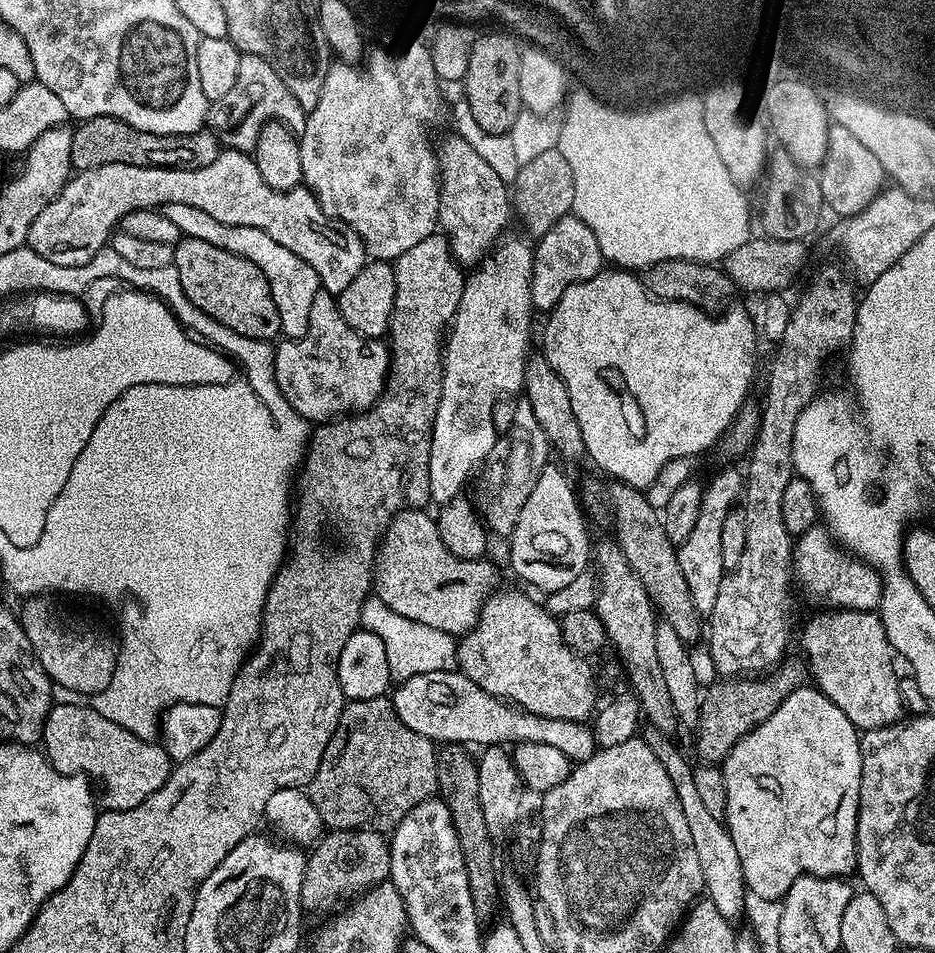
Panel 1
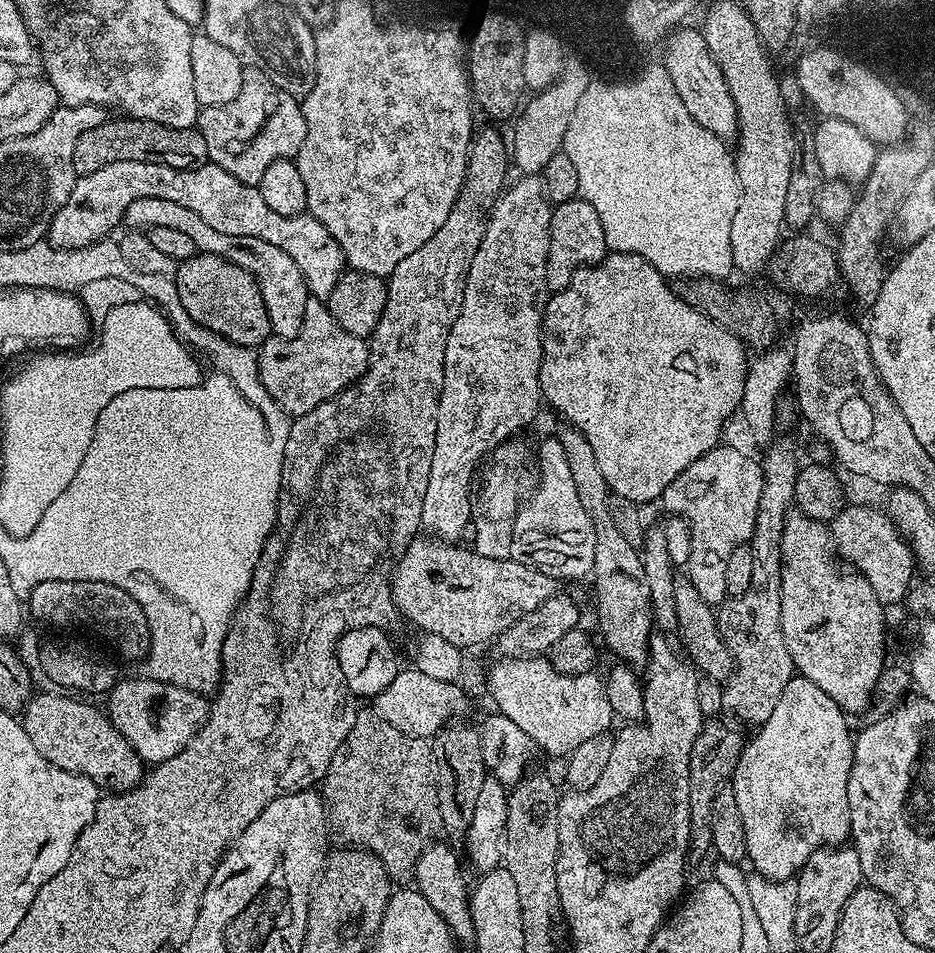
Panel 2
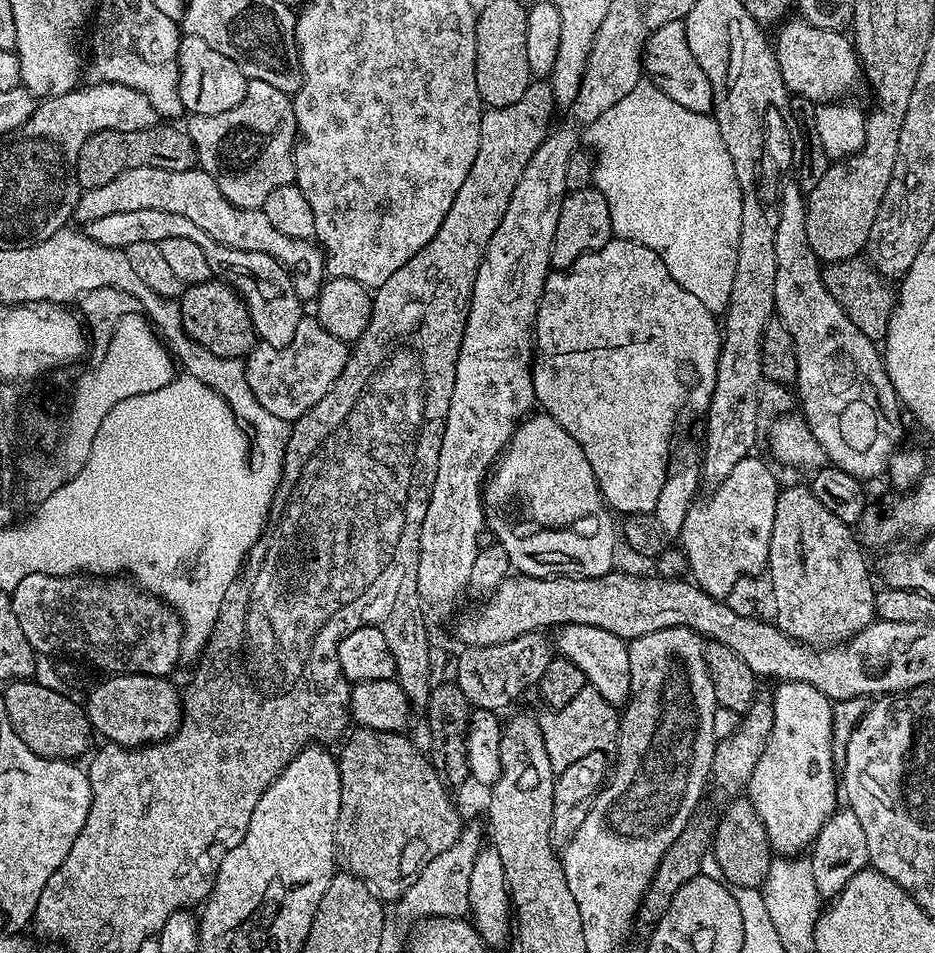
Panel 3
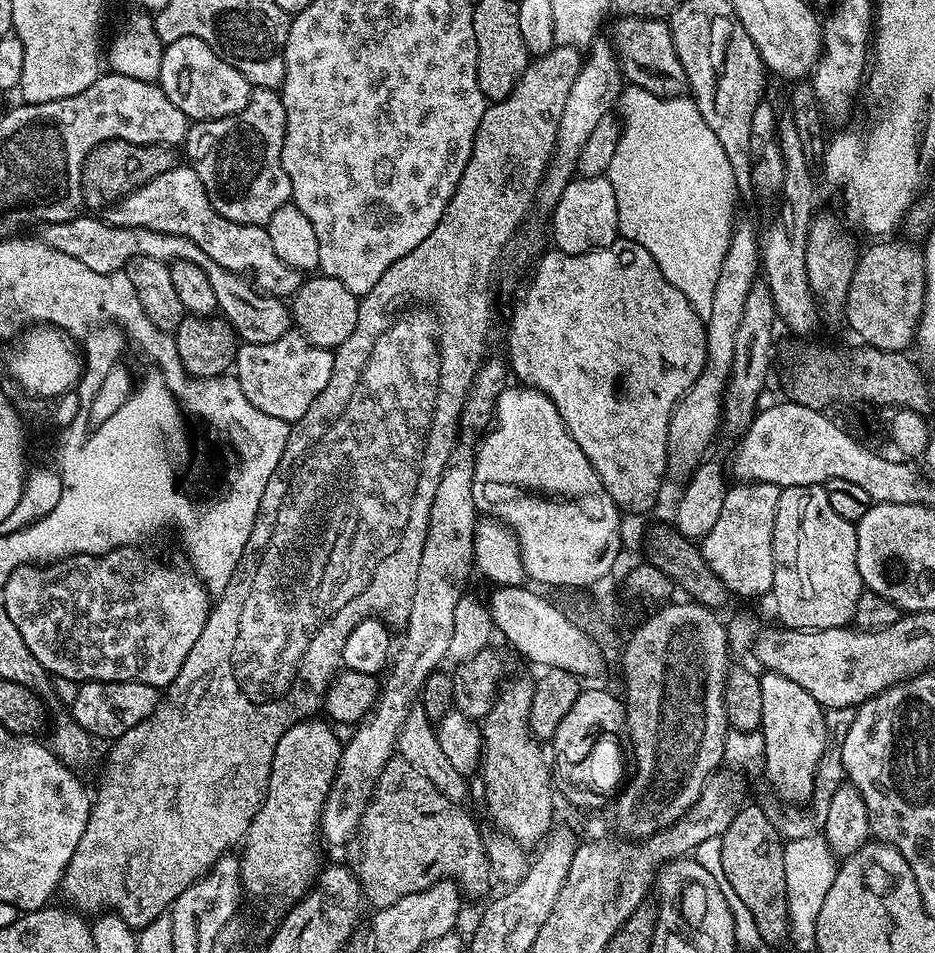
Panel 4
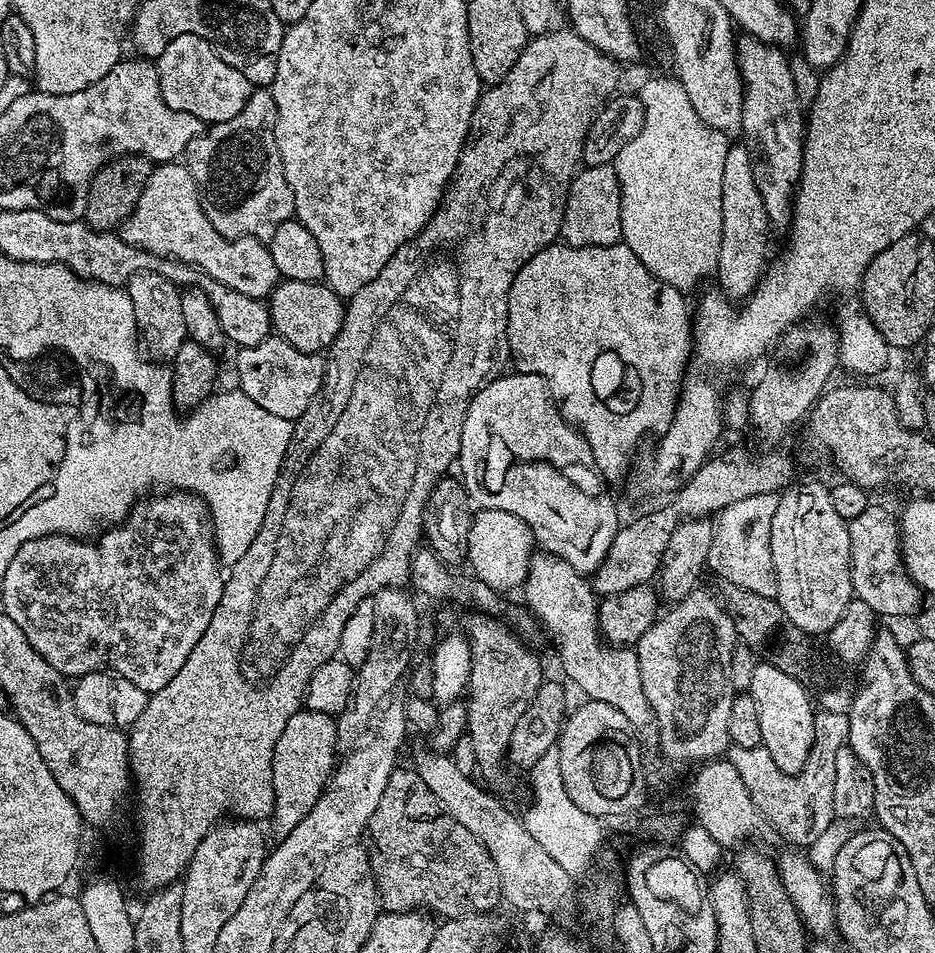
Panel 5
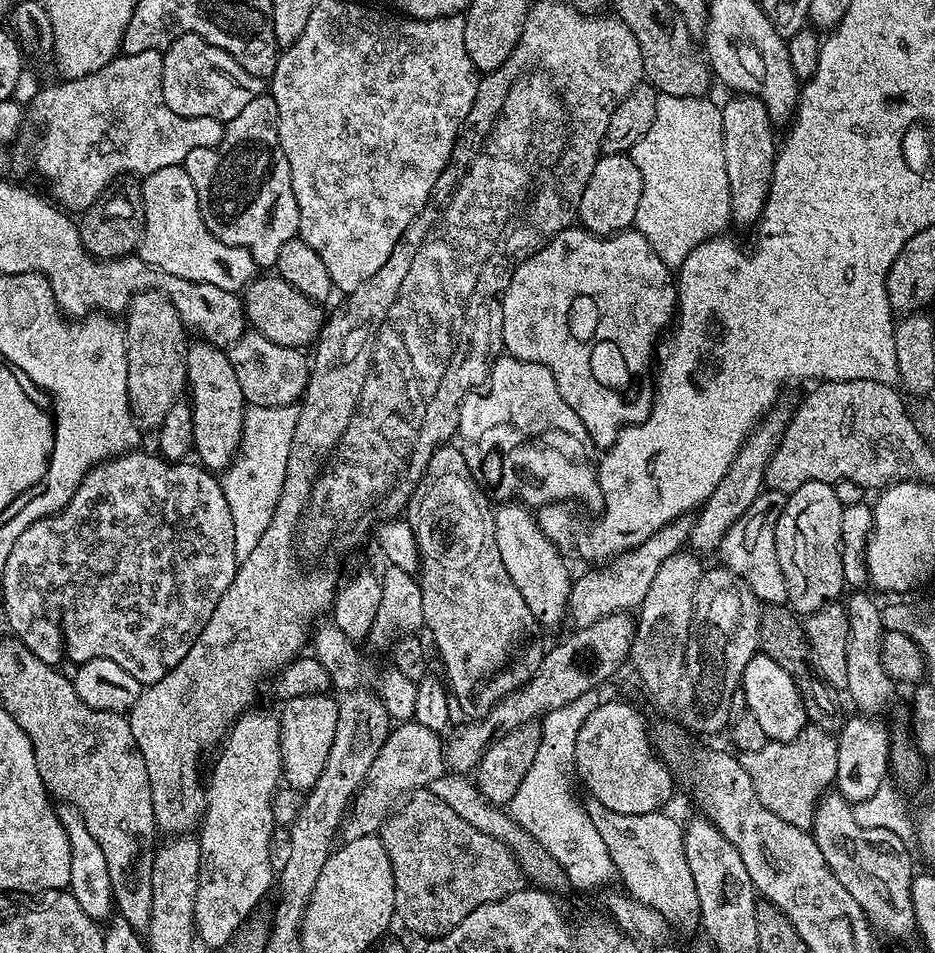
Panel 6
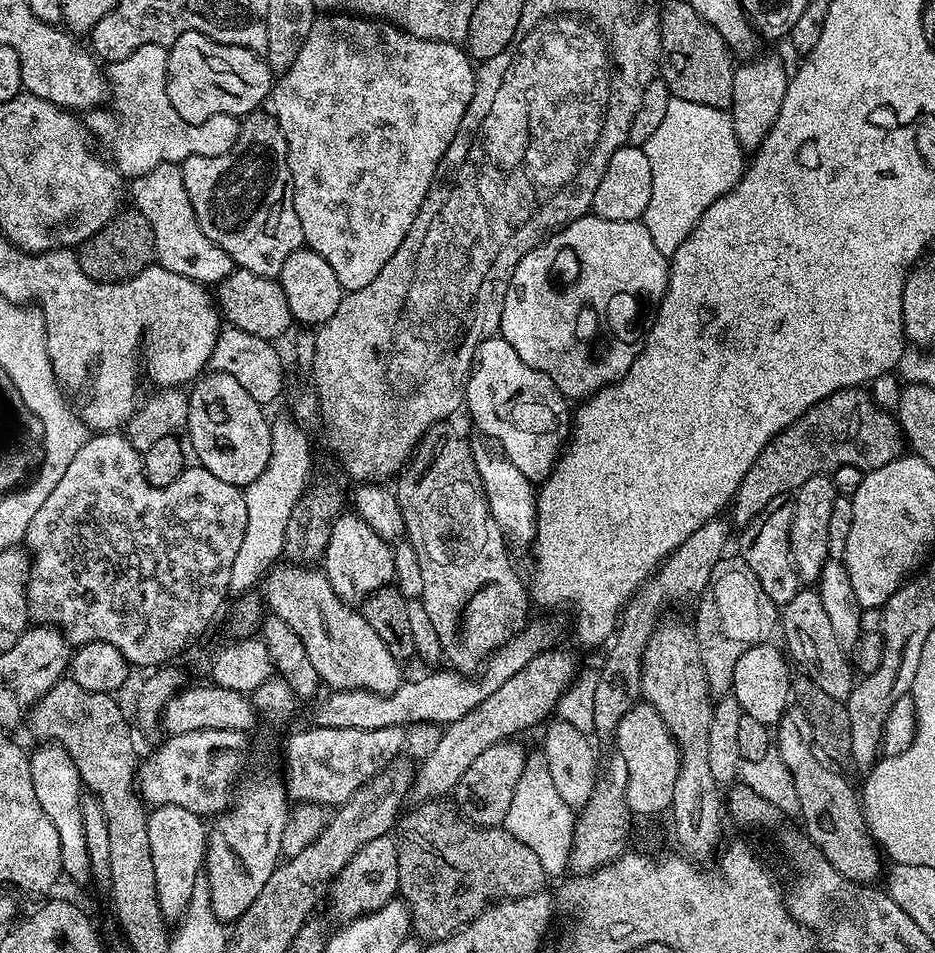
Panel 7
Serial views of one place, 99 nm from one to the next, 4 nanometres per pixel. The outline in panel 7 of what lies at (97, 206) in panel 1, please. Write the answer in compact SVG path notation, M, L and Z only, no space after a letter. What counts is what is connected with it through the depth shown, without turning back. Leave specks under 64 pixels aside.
M160 164L154 170L135 177L130 184L130 196L136 199L135 211L141 212L154 230L155 263L205 286L219 285L234 271L230 254L202 234L194 206L190 206L190 194L186 194L184 170L180 164Z

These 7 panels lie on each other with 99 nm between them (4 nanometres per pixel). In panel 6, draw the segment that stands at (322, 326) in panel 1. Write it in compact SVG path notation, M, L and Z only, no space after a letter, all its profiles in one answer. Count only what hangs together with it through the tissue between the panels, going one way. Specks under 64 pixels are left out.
M248 330L227 349L227 354L234 366L234 374L238 374L238 386L242 386L242 394L249 405L286 406L303 397L308 385L310 360L301 349L278 346L278 342L270 342L270 338L262 333Z

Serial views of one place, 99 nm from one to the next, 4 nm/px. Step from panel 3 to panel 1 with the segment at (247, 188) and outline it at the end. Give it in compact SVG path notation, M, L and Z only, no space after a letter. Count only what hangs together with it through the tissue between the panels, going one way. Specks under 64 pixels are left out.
M241 55L238 62L238 79L234 81L230 94L219 100L218 108L224 116L209 115L207 127L216 133L216 139L225 149L234 152L251 153L264 127L273 122L284 124L297 134L304 131L306 110L298 102L298 98L290 94L284 80L266 58Z

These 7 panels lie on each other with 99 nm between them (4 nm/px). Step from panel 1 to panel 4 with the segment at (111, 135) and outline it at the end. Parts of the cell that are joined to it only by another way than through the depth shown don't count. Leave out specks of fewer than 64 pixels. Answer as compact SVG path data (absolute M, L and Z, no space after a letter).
M107 140L94 146L80 166L83 207L88 210L107 209L135 188L158 178L158 174L177 167L176 152L175 147L166 144L135 144L125 140Z

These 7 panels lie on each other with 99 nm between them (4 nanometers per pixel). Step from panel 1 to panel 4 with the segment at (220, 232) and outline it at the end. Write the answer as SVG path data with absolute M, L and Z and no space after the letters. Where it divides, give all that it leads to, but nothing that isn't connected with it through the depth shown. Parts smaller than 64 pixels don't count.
M81 214L75 220L43 225L43 243L50 245L54 250L62 250L62 254L78 258L78 262L90 266L90 270L98 270L99 273L119 272L132 258L139 255L165 262L192 260L202 270L206 270L206 278L210 278L219 315L227 320L228 325L245 344L278 342L278 338L285 336L293 327L289 305L281 297L270 296L249 281L248 285L244 281L247 279L241 273L218 266L218 262L214 262L214 258L210 258L210 254L206 254L206 250L199 248L190 238L162 234L149 228L119 228L109 224L107 219L95 220L92 216L95 215Z

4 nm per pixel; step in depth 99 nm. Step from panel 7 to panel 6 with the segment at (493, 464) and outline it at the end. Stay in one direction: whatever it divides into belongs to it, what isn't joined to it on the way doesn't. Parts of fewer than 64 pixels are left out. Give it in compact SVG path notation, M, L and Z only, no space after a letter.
M504 502L499 505L500 509L495 509L494 519L496 521L496 541L498 542L498 554L502 554L502 563L506 565L506 574L514 581L514 586L518 586L518 594L526 598L526 606L530 606L530 614L541 626L556 624L560 619L568 616L568 599L570 598L573 573L568 573L568 564L559 548L540 528L540 521L534 515L531 507L519 502Z

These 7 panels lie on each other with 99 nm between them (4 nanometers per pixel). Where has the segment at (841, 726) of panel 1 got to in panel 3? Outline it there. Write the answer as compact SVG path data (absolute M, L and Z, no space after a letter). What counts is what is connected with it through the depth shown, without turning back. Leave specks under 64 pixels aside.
M789 680L775 686L776 693L771 693L770 696L774 710L774 726L762 750L762 758L758 758L758 766L754 766L754 774L750 774L746 799L754 806L754 810L758 810L758 818L762 818L762 826L766 826L773 853L792 858L811 845L822 826L826 826L828 819L838 810L838 772L837 769L836 772L832 769L834 704L809 684Z

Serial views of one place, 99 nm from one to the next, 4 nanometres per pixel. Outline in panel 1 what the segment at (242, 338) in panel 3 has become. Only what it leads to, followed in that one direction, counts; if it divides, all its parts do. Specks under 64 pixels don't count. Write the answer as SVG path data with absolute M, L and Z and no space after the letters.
M185 236L174 245L171 267L178 270L178 282L182 282L186 298L214 318L214 322L234 330L234 334L242 334L242 338L272 342L281 335L278 306L274 306L270 282L266 282L266 274L262 274L254 262L222 250L222 246L202 242L202 238Z

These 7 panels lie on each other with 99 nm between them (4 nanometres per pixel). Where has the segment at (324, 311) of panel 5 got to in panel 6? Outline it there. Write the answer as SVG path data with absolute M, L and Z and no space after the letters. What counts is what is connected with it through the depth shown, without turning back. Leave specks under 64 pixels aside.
M260 274L244 289L242 293L244 314L255 331L262 333L270 342L278 342L278 346L298 348L301 350L315 345L320 338L320 330L324 326L326 312L315 300L306 298L290 282L286 282L279 274Z

